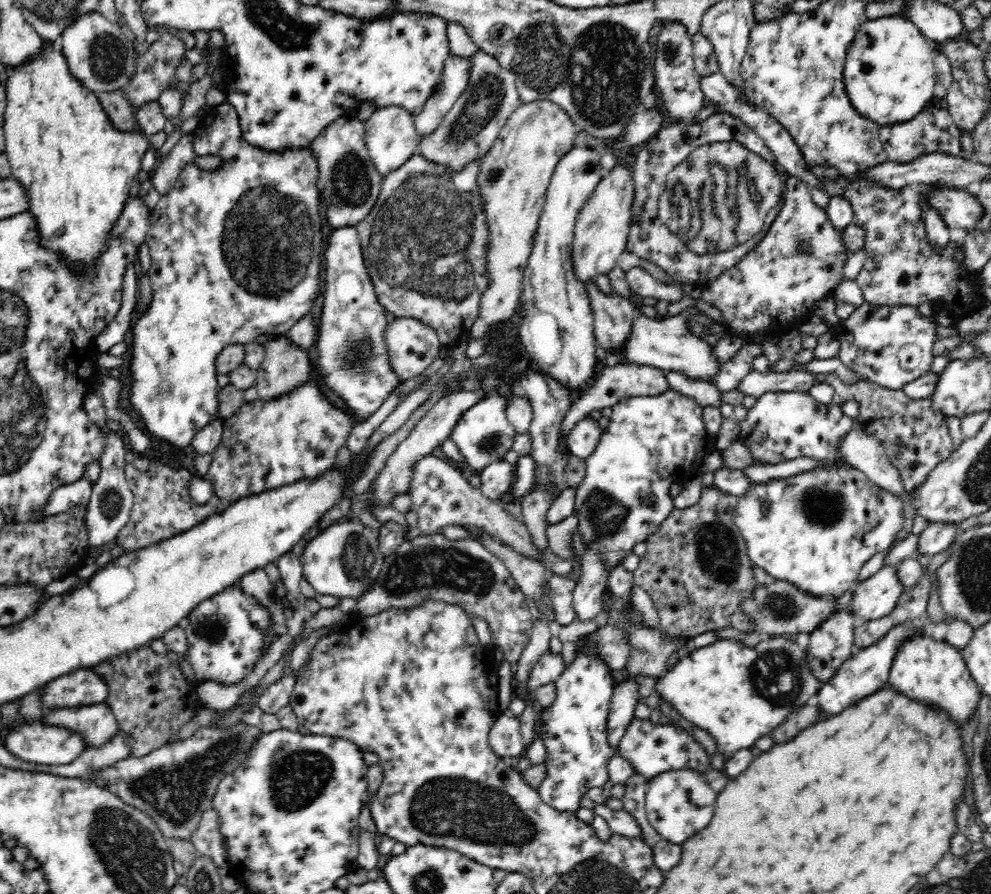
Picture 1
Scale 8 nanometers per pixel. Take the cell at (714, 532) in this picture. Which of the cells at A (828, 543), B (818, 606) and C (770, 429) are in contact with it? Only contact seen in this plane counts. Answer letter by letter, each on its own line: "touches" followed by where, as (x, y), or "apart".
A: touches (740, 534)
B: touches (746, 611)
C: apart

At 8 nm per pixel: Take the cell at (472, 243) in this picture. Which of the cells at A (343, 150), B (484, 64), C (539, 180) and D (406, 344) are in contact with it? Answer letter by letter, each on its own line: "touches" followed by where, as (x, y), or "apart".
A: touches (373, 205)
B: touches (443, 164)
C: touches (485, 247)
D: touches (423, 321)

